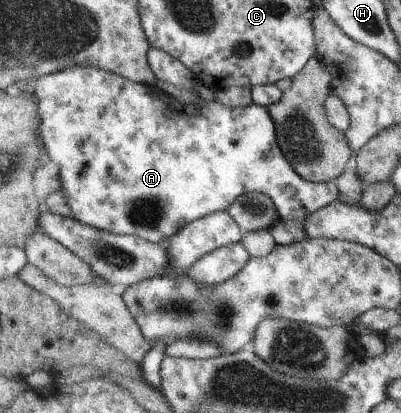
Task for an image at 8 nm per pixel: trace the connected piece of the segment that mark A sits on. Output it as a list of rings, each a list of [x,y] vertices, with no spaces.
[[[75,66],[67,71],[55,72],[53,75],[41,76],[35,86],[35,93],[40,107],[41,125],[39,125],[39,138],[48,160],[57,163],[59,166],[59,179],[61,187],[68,193],[68,202],[72,207],[73,216],[83,223],[91,224],[98,230],[113,232],[117,235],[141,236],[147,241],[168,245],[168,239],[175,235],[179,230],[204,218],[209,214],[216,214],[228,210],[242,195],[251,192],[261,192],[269,195],[276,203],[281,218],[307,218],[316,211],[331,205],[340,199],[340,187],[336,181],[318,184],[305,179],[285,157],[281,149],[277,132],[276,123],[272,118],[268,107],[260,106],[255,103],[244,108],[236,108],[223,104],[221,101],[209,102],[207,104],[198,103],[194,105],[181,104],[169,94],[161,91],[157,86],[150,86],[139,82],[125,79],[123,76],[98,68],[97,66]]]

